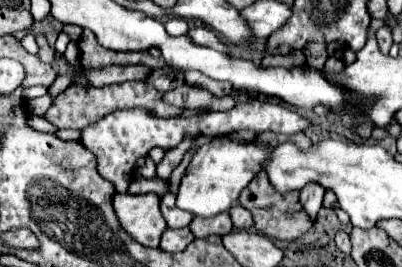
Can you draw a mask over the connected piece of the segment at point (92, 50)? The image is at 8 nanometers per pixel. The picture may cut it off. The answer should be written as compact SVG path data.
M83 30L79 38L79 50L83 70L99 70L109 64L145 64L149 68L163 66L163 58L155 58L149 52L111 52L109 48L99 48L99 42L87 30Z

